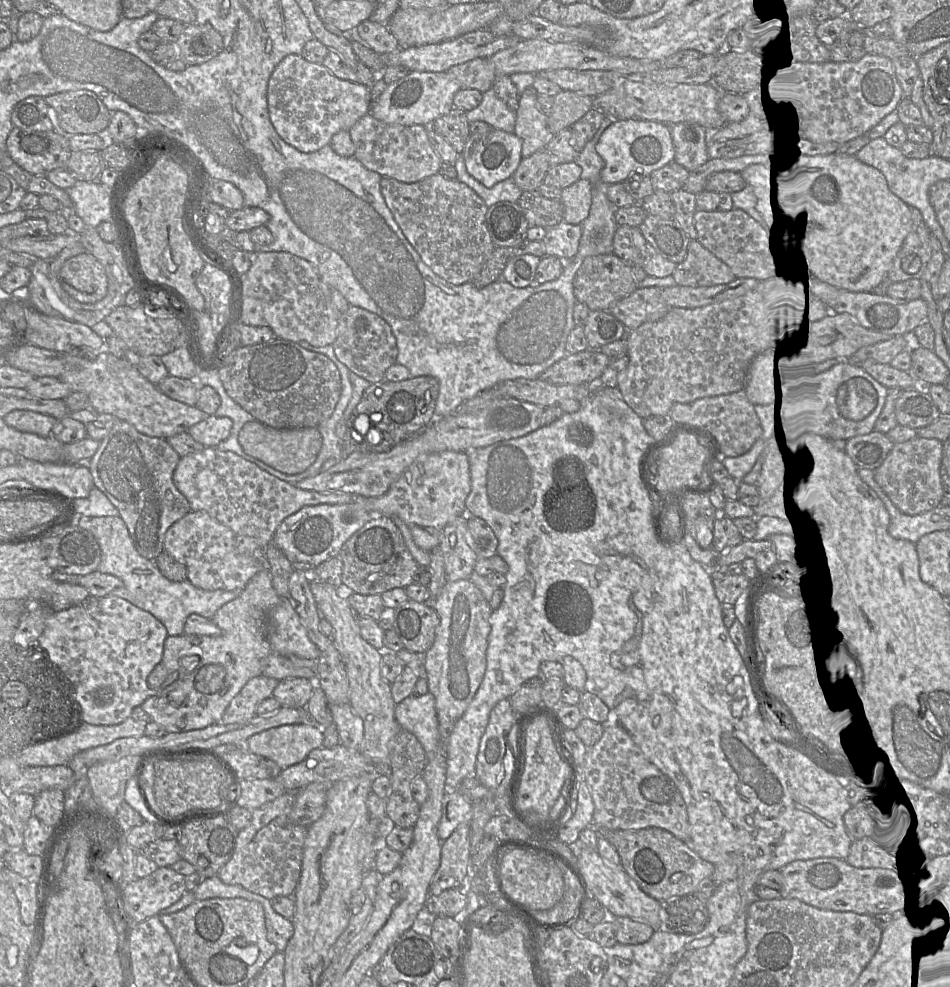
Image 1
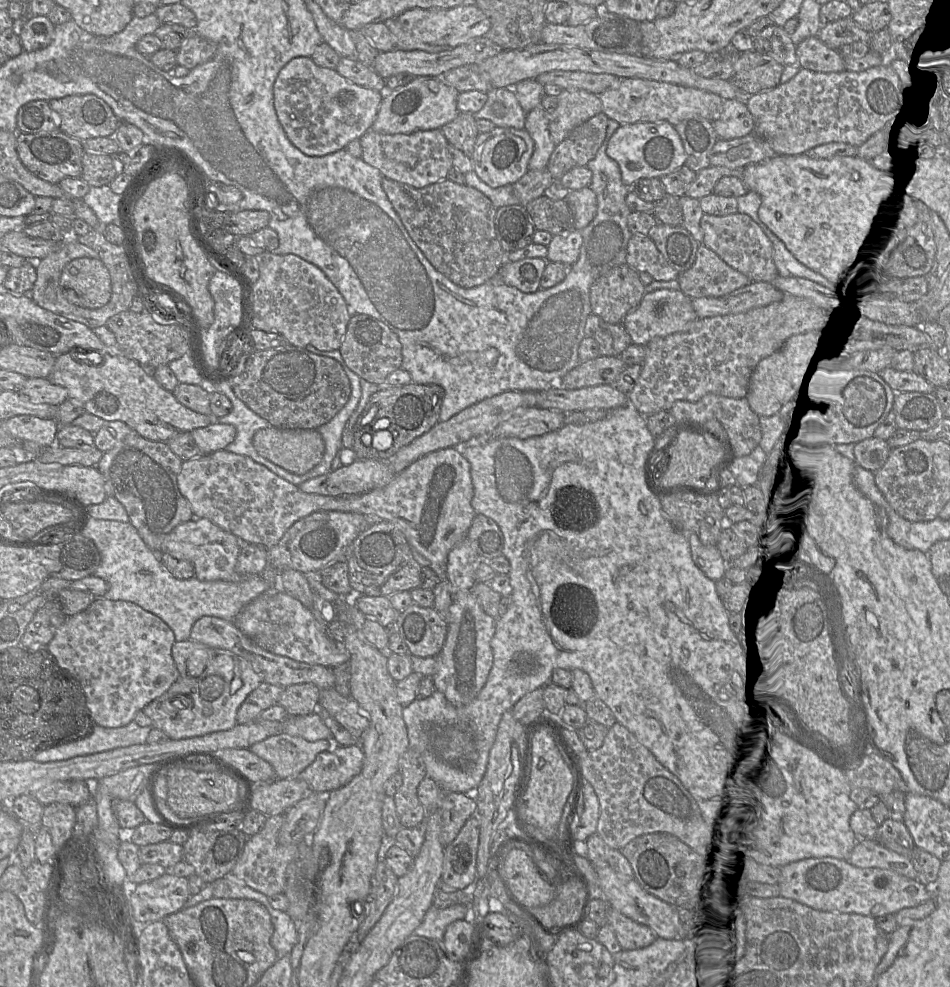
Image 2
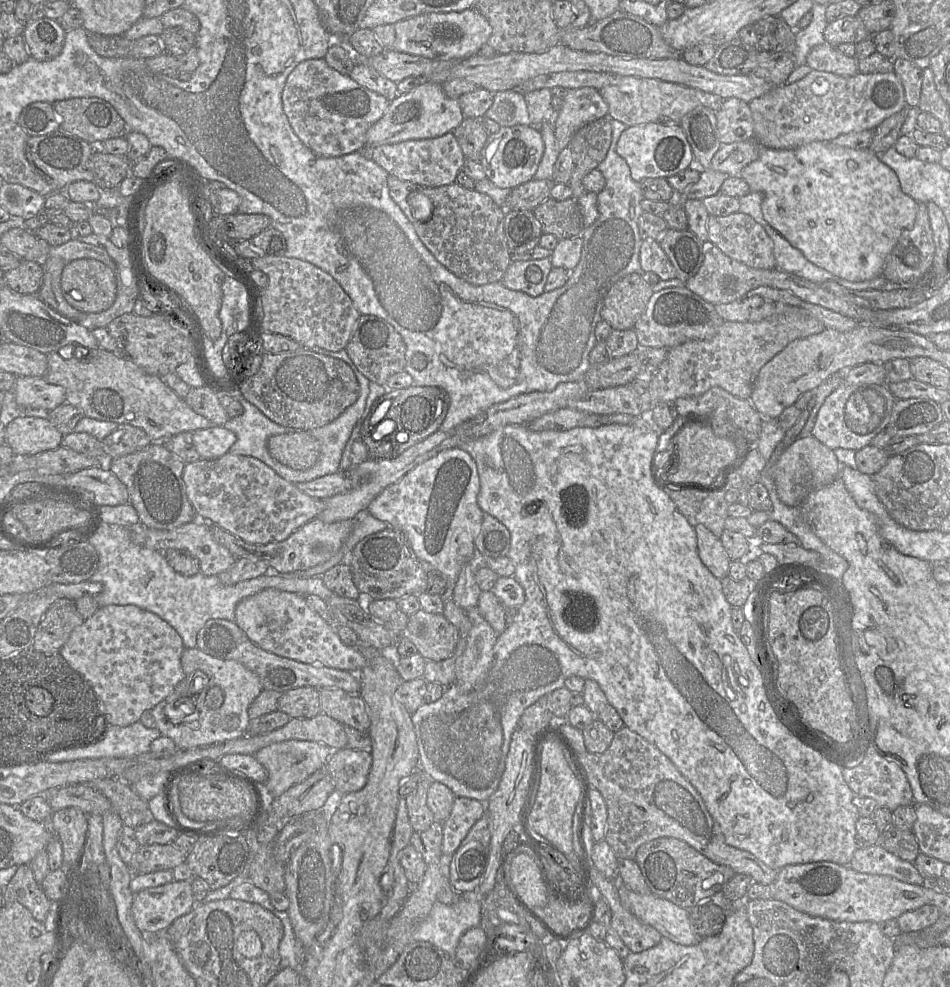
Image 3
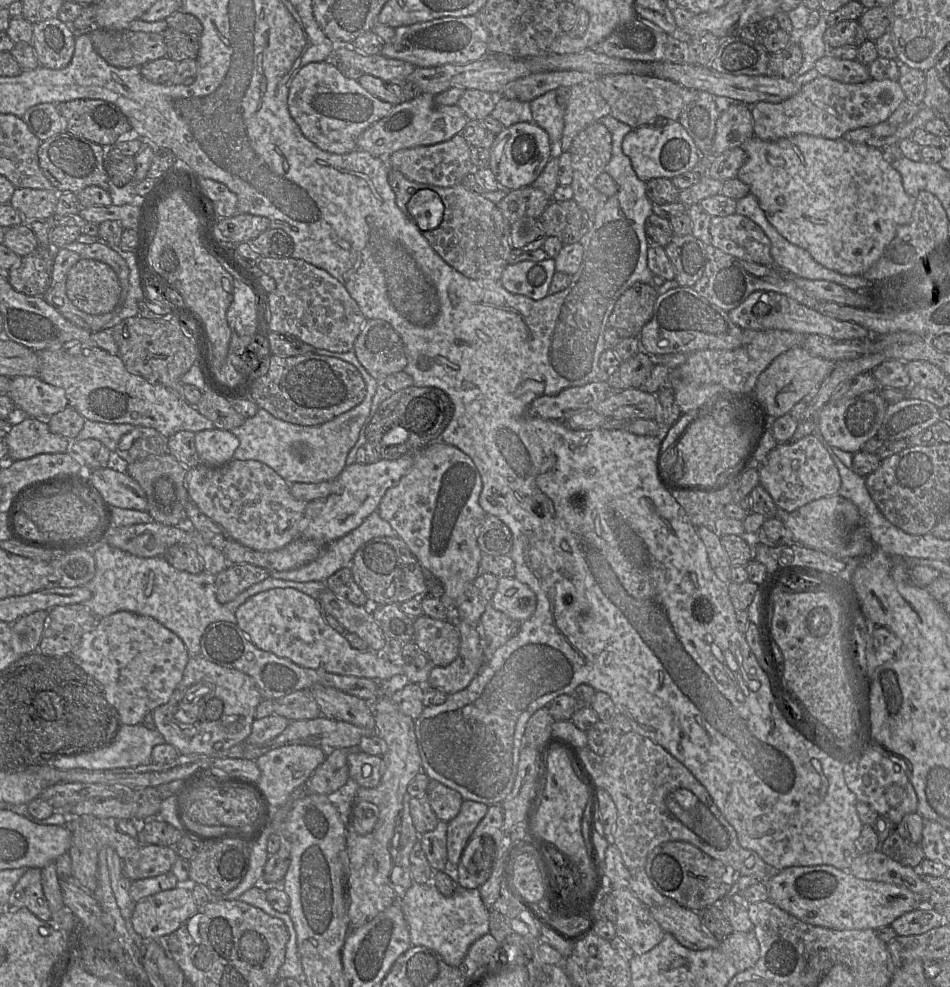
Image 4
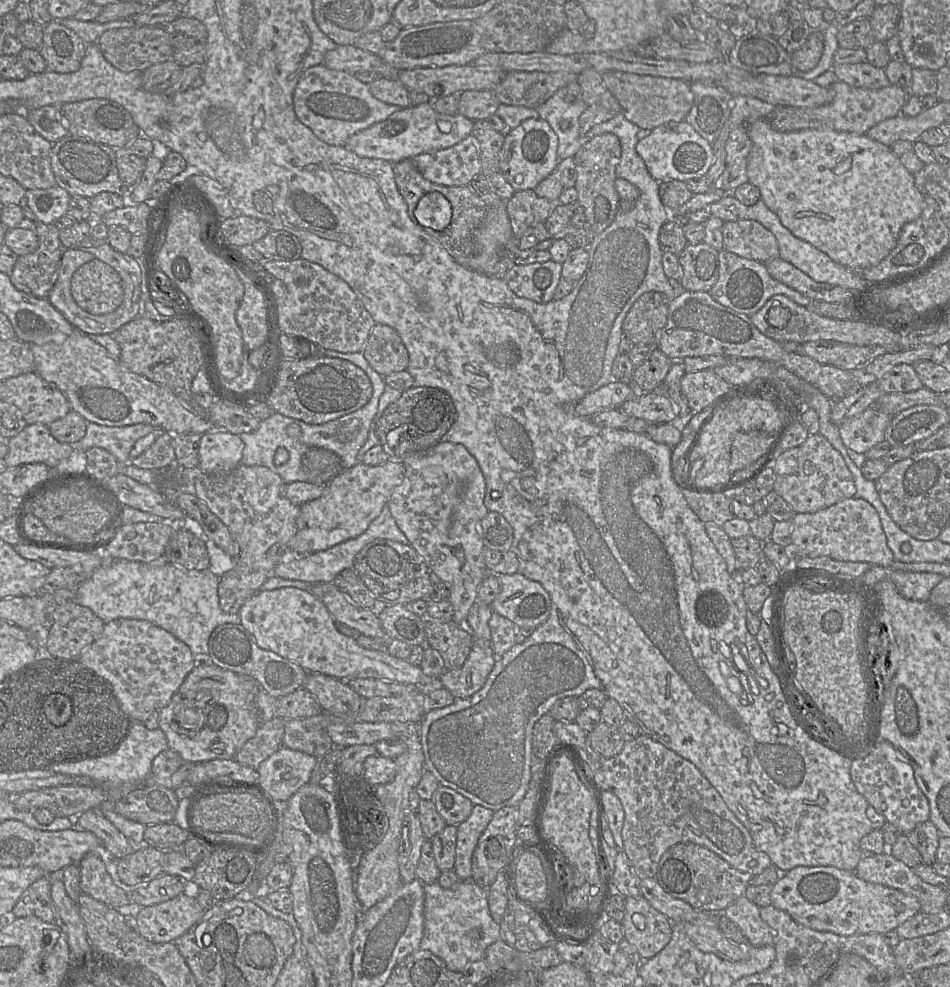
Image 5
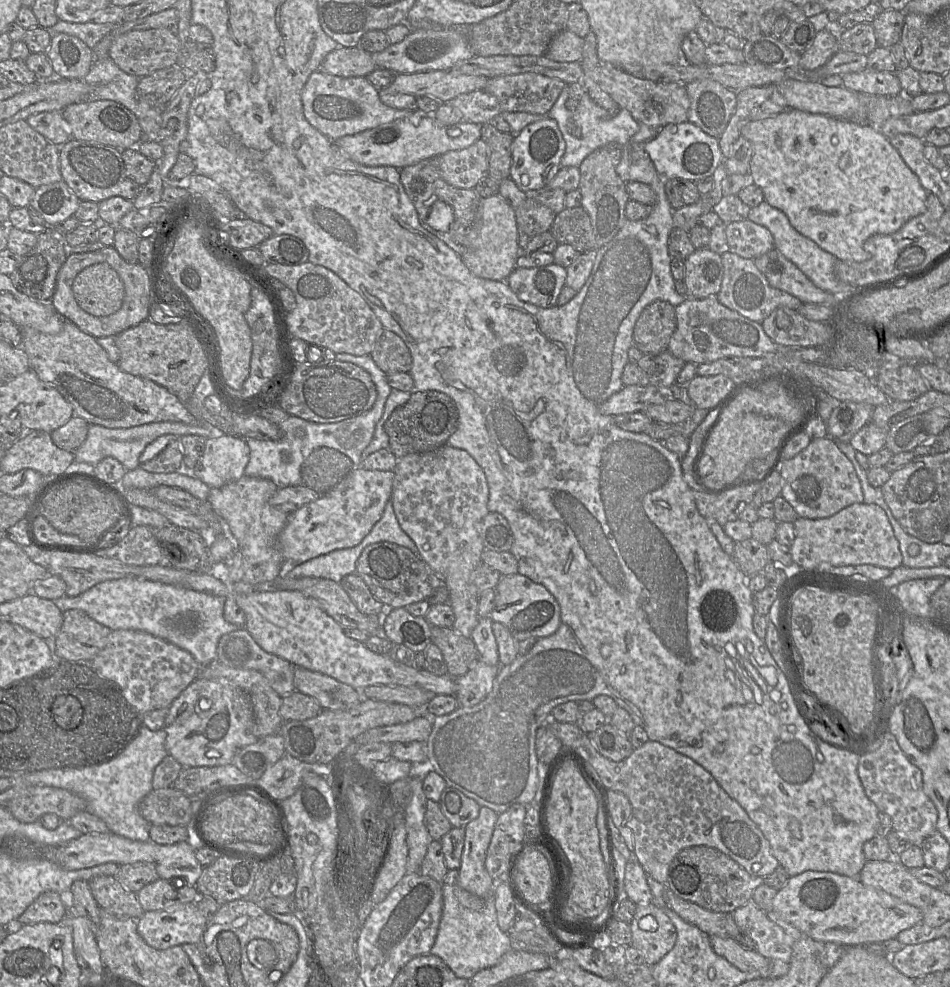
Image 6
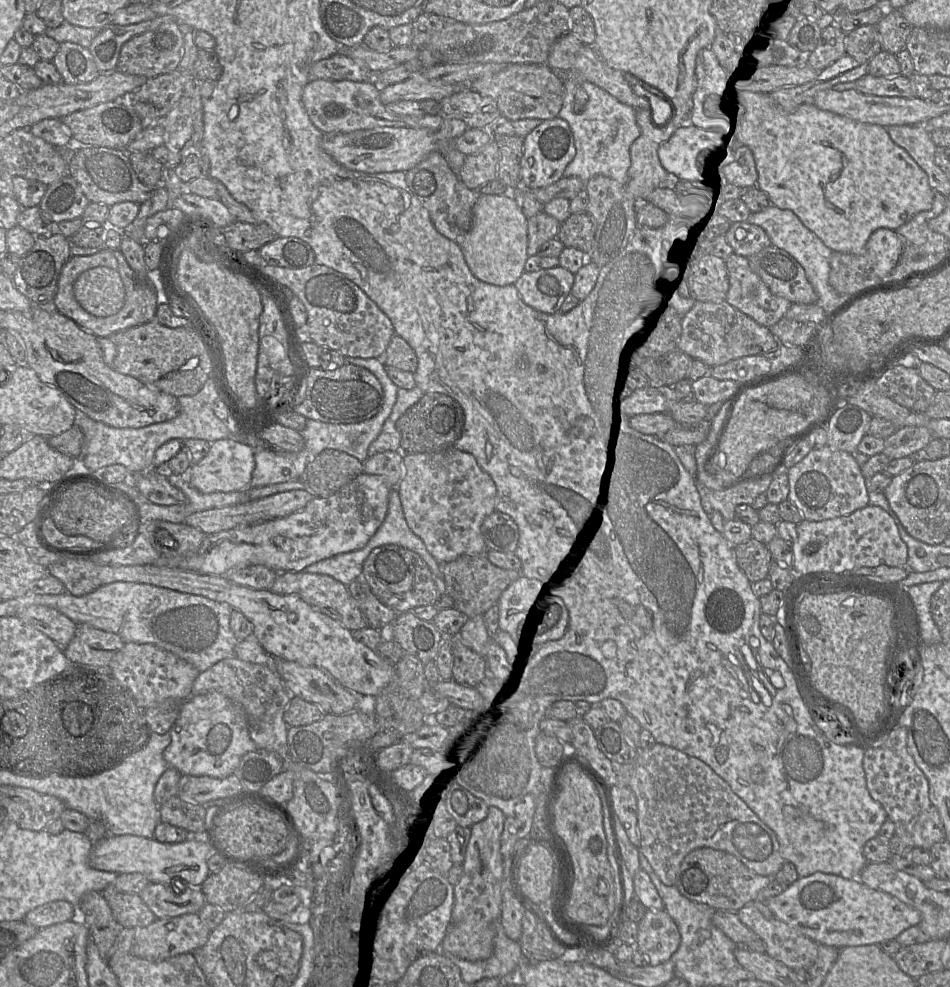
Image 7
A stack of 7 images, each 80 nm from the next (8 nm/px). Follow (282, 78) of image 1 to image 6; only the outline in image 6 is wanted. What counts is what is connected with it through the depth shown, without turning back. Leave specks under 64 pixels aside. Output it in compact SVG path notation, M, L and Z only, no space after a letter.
M320 70L309 76L301 92L301 101L306 120L331 141L397 119L419 120L422 116L429 115L418 109L404 110L385 105L379 98L379 90L365 77L340 77Z

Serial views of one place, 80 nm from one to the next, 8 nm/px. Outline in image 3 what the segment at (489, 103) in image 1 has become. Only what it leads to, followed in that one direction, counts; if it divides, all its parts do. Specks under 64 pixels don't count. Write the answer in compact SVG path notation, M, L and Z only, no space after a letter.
M516 89L493 94L493 103L485 117L494 120L501 127L531 126L524 94Z

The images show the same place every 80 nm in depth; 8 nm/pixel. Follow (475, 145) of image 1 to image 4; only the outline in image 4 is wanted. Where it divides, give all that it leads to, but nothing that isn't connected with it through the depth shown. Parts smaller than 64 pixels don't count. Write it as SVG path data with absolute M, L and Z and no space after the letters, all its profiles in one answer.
M520 122L503 129L495 136L490 150L489 169L498 183L508 191L531 186L551 158L551 142L548 134L535 123Z

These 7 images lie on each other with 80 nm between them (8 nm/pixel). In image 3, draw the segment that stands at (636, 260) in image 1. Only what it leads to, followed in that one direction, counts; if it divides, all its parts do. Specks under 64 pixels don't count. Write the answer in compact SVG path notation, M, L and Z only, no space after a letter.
M647 238L642 241L639 260L643 272L652 272L661 280L677 278L677 272L658 241Z

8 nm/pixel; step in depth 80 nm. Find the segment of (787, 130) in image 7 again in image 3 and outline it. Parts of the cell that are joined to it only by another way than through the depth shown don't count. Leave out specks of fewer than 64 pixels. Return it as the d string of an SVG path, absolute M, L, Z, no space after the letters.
M814 141L792 149L761 147L758 158L742 169L740 177L747 182L751 191L759 192L763 195L762 214L772 228L782 235L794 248L800 250L811 263L848 281L860 282L881 276L886 260L897 244L902 231L912 229L915 223L918 202L902 191L896 173L881 162L878 155L870 149L851 149L835 145L831 141Z

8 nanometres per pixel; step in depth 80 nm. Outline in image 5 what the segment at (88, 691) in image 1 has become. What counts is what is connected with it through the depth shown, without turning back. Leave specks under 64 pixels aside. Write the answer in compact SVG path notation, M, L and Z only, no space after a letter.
M128 618L106 622L100 637L85 648L77 660L111 683L122 710L134 722L144 722L152 712L167 706L195 666L190 648L173 634L149 621Z

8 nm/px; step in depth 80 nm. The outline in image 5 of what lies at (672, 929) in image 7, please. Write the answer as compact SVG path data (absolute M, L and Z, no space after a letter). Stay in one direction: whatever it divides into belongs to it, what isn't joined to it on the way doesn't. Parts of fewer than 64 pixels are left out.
M643 896L625 900L626 912L621 922L624 938L637 948L643 960L648 960L671 940L672 922Z

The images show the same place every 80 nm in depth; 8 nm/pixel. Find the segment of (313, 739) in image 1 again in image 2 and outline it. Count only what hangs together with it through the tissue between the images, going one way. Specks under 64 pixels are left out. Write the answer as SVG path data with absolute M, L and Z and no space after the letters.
M280 733L253 744L249 749L272 765L276 779L296 779L319 753L333 747L332 740L311 742L300 736Z

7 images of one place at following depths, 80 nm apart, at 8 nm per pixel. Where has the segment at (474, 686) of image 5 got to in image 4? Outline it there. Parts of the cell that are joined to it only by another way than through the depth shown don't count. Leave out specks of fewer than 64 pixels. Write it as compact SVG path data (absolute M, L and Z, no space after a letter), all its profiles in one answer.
M459 617L451 622L460 635L459 654L447 666L434 666L427 685L439 688L448 695L468 687L489 661L485 657L485 642L479 627L470 625Z

